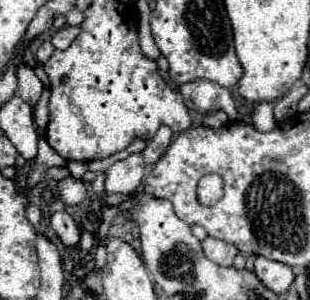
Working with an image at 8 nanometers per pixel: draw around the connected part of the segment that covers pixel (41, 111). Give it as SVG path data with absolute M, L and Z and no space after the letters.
M45 87L43 95L41 95L41 99L39 99L39 103L37 103L35 111L33 111L33 119L35 119L35 125L37 125L37 127L41 127L41 129L45 129L45 125L47 125L47 117L49 117L49 111L47 111L47 103L49 103L49 89Z

